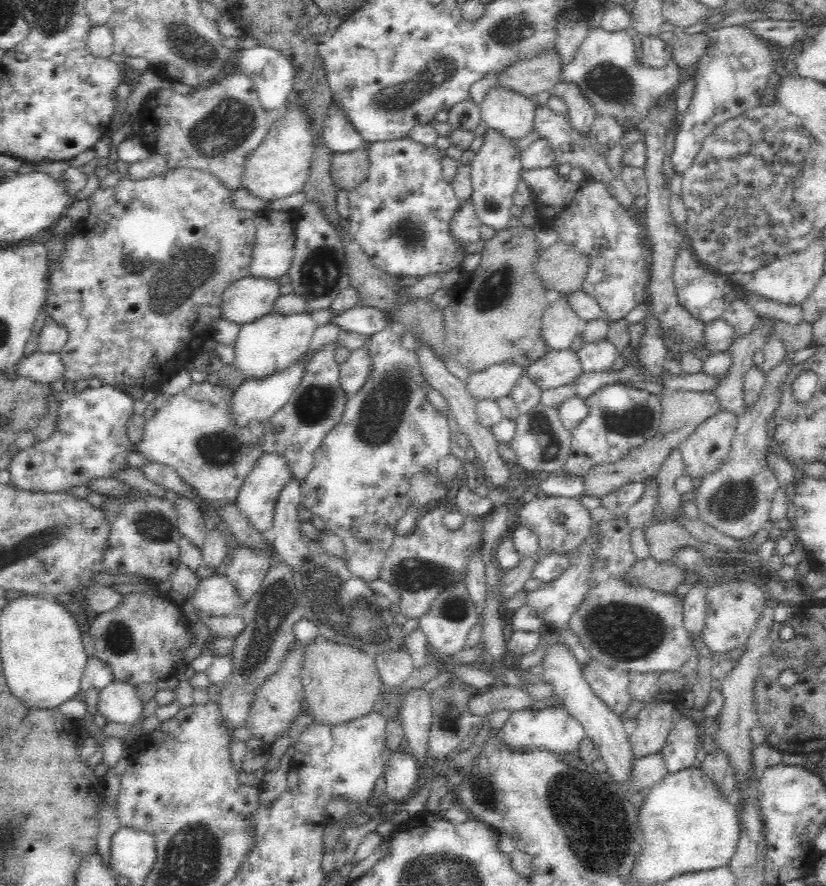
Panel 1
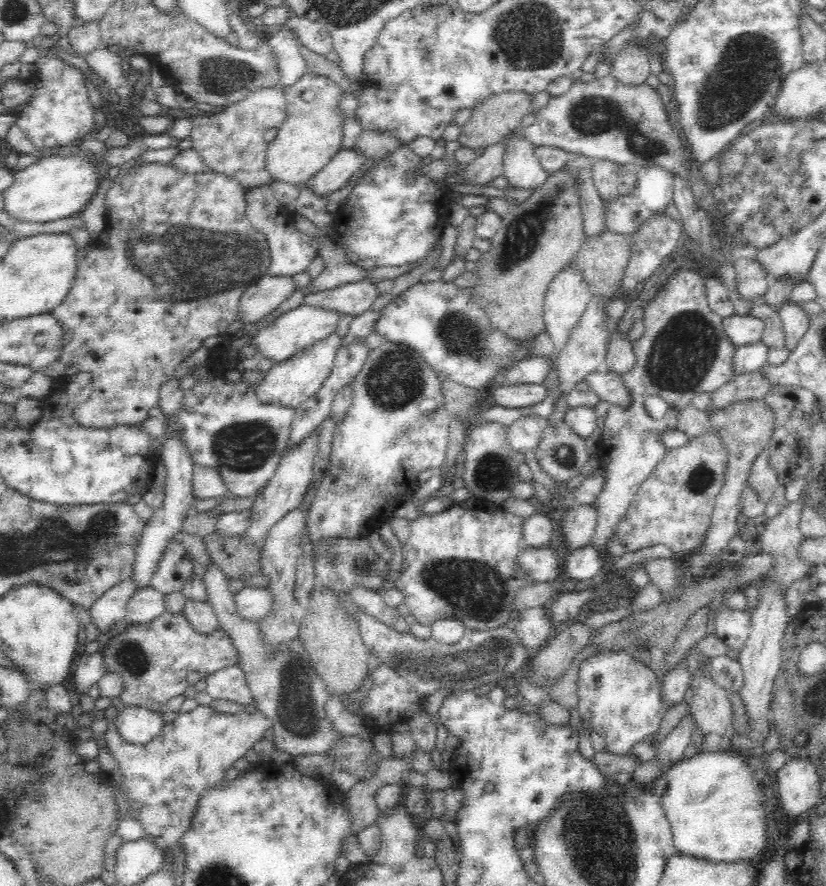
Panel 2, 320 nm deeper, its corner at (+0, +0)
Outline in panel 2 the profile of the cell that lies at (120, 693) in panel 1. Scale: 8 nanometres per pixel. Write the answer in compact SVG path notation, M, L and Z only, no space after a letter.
M124 705L122 710L113 711L109 716L121 737L132 744L146 744L164 724L162 712L134 705Z

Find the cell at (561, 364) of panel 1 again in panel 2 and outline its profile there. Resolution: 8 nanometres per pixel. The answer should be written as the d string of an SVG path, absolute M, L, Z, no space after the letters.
M544 383L512 386L503 384L491 395L491 398L496 405L524 408L542 403L549 394L549 389Z

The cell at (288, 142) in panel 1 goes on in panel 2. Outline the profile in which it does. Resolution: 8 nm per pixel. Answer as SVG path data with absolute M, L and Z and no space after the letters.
M306 71L296 84L283 87L283 91L286 118L278 126L274 140L267 146L265 171L270 181L279 180L306 189L305 184L311 176L320 172L341 150L344 119L337 111L341 88L326 75Z

